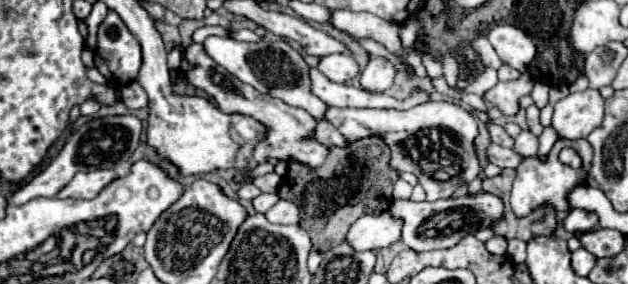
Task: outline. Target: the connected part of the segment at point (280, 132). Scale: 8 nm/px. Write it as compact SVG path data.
M202 44L188 46L188 58L192 58L192 62L200 62L200 66L196 66L196 70L192 70L192 74L186 74L190 84L208 92L218 102L222 112L250 116L266 128L264 140L260 140L254 148L254 154L252 154L254 162L266 162L268 158L278 158L278 160L294 160L294 162L306 164L310 168L318 168L324 164L324 160L328 156L328 148L314 140L314 130L318 124L318 120L314 116L310 116L302 108L288 106L280 98L262 94L254 86L244 84L236 76L228 74L228 70L224 70L220 64L216 64L212 58L208 58Z

